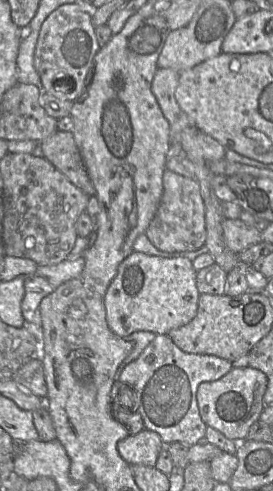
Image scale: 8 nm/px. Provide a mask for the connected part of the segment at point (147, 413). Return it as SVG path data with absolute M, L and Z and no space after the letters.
M156 335L142 353L115 375L134 391L133 412L141 415L145 429L159 434L163 442L195 445L205 436L207 425L201 419L196 393L203 382L219 380L232 370L232 362L214 355L187 353L167 335Z

